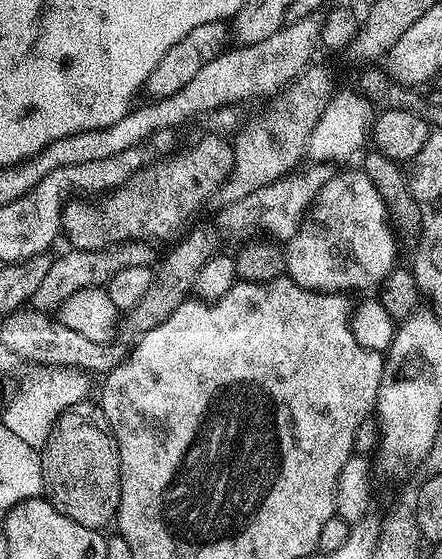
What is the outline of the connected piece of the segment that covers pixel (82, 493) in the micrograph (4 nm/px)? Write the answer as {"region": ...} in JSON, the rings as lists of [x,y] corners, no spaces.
{"region":[[[92,401],[63,411],[48,432],[40,460],[48,502],[78,525],[104,529],[120,510],[120,454],[104,411]]]}

